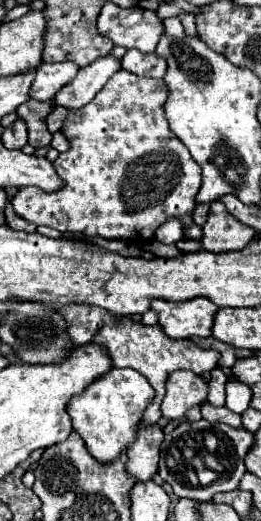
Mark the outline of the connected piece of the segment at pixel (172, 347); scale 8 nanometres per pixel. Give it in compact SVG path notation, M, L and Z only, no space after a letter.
M120 315L116 317L116 321L106 321L106 325L102 325L100 331L92 337L92 343L102 345L108 351L108 357L112 359L114 367L132 367L132 369L140 371L150 381L156 395L142 417L142 419L146 419L144 423L148 423L148 425L158 423L158 419L162 417L162 413L160 413L162 387L168 381L172 371L190 369L196 375L202 375L206 371L212 371L218 365L218 351L202 349L196 343L192 343L190 339L170 339L164 335L164 331L158 323L144 325L144 323L132 321L130 317L120 317Z

